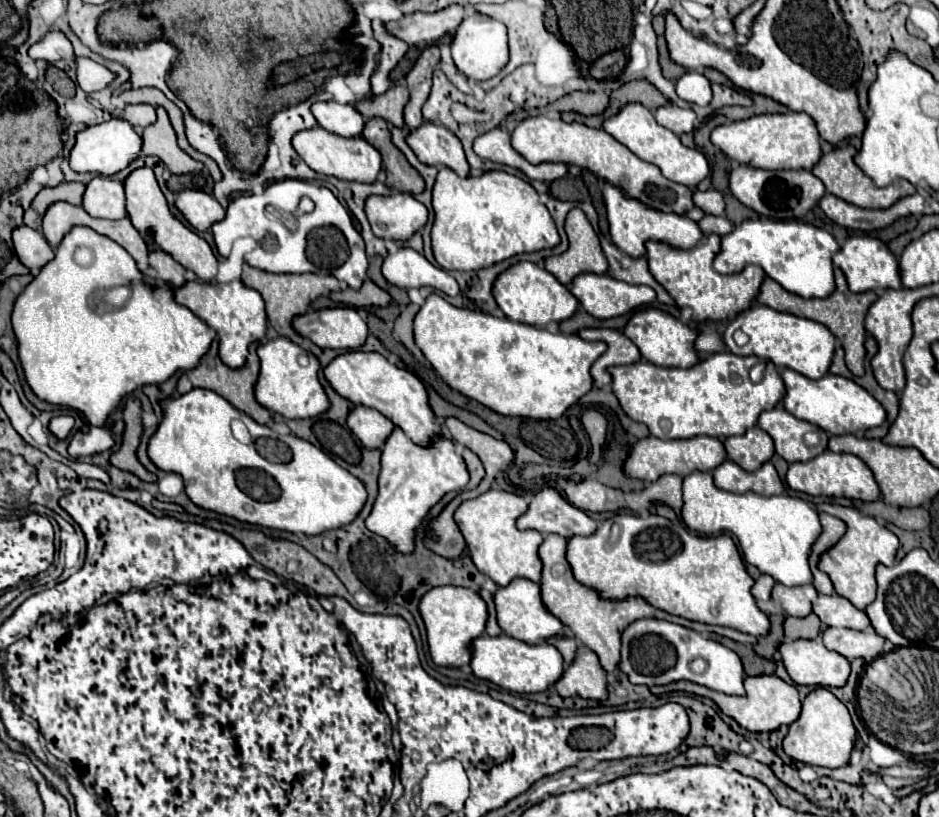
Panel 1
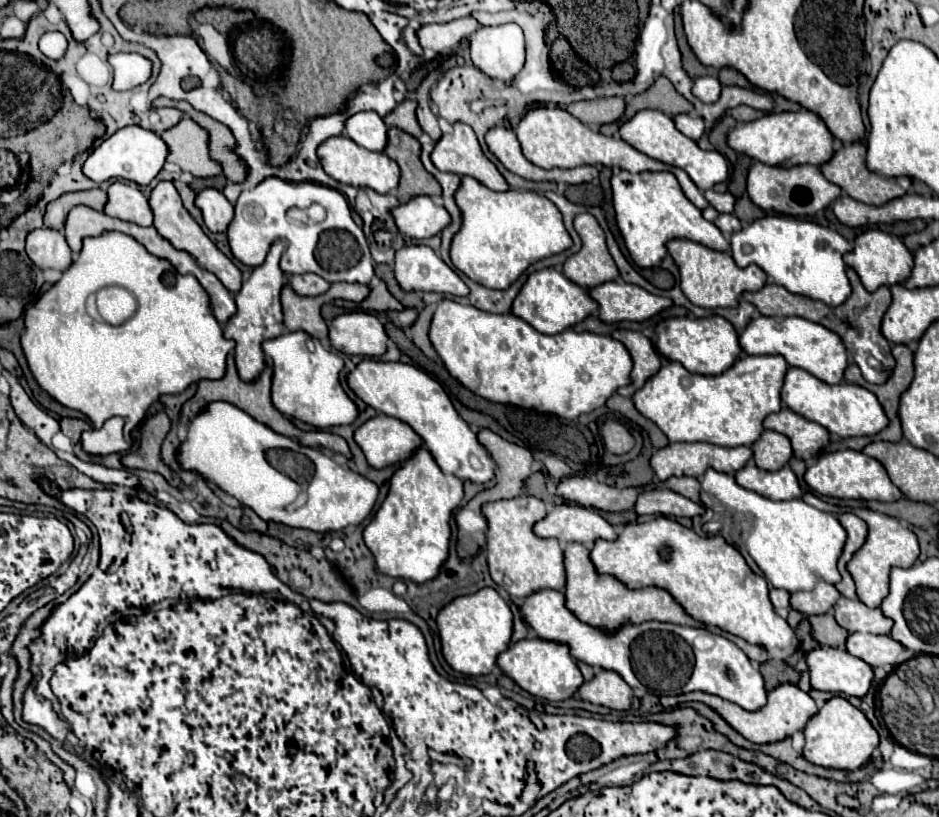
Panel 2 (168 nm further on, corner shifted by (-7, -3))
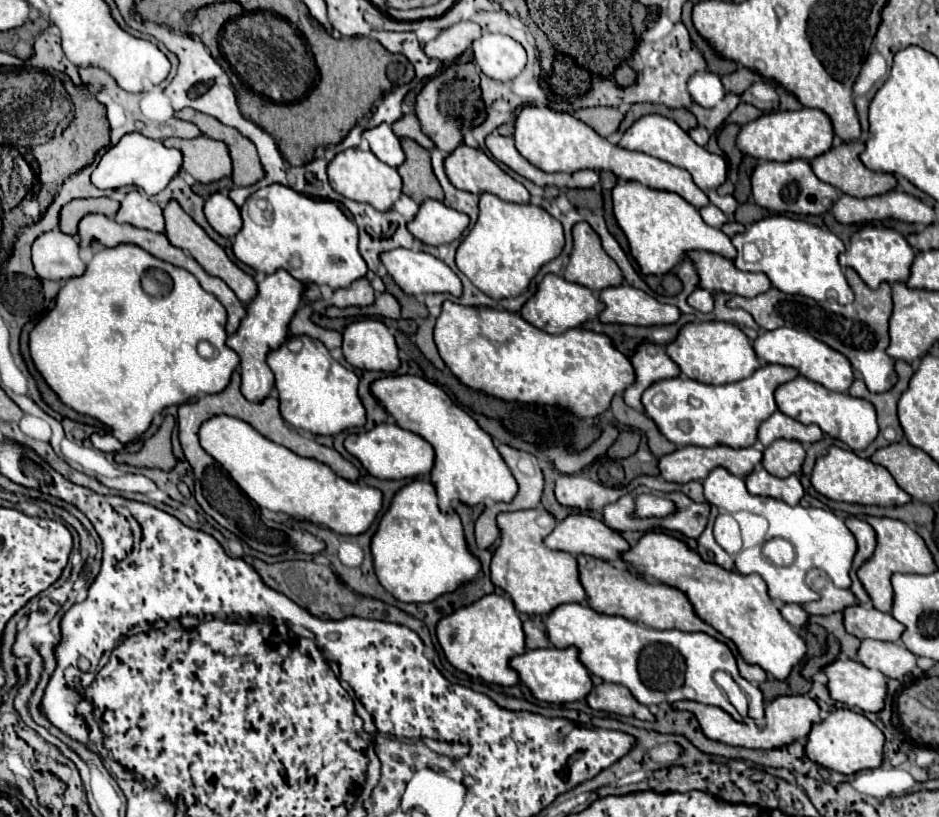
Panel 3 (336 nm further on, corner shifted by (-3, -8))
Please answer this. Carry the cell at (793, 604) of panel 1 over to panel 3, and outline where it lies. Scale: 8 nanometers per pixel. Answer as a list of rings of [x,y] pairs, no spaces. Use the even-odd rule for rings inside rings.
[[[832,582],[820,592],[820,600],[816,602],[808,602],[808,604],[802,604],[802,608],[808,612],[808,614],[832,614],[832,612],[840,612],[844,610],[846,606],[852,606],[856,604],[856,598],[852,596],[850,590],[842,590],[842,588],[836,588]]]

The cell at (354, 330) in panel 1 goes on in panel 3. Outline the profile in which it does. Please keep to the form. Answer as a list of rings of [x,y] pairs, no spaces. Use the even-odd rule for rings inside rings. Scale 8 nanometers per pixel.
[[[356,320],[342,332],[344,358],[362,370],[394,372],[398,368],[398,348],[394,336],[380,320]]]

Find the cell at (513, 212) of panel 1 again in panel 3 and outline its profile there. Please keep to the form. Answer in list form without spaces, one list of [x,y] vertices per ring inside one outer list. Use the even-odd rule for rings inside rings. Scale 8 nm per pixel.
[[[484,192],[478,202],[478,220],[456,250],[456,266],[466,278],[494,300],[524,292],[540,266],[560,256],[564,248],[562,224],[534,204],[512,204]]]

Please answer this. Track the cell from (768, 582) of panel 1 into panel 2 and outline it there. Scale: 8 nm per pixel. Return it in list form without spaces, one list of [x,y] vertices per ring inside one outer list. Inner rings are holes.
[[[770,589],[770,599],[772,599],[772,603],[774,603],[774,609],[782,615],[782,617],[786,617],[788,615],[788,609],[790,609],[790,593],[788,591],[784,591],[784,589]]]

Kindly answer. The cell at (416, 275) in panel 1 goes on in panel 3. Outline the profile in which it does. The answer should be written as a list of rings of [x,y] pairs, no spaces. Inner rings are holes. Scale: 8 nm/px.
[[[396,248],[396,250],[382,254],[382,264],[386,266],[386,270],[394,278],[394,282],[402,288],[402,292],[406,292],[410,296],[420,296],[420,294],[452,294],[456,298],[462,296],[460,278],[442,260],[434,258],[432,254]]]

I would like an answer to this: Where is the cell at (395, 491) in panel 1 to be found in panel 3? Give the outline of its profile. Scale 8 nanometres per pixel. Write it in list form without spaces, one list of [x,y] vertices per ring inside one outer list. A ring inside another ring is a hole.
[[[422,478],[408,482],[394,494],[390,508],[380,518],[378,530],[372,536],[370,552],[380,584],[400,602],[432,602],[440,594],[456,590],[460,582],[480,578],[480,562],[466,550],[466,540],[458,514],[454,510],[442,512],[438,508],[434,484]]]

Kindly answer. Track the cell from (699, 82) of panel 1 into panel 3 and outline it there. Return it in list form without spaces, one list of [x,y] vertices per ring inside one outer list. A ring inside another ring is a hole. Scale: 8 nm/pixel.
[[[712,72],[694,74],[688,82],[688,92],[690,92],[692,100],[704,108],[714,108],[726,94],[720,78]]]

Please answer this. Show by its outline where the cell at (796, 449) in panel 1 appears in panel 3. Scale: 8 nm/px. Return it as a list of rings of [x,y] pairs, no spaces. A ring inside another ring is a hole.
[[[776,410],[770,418],[766,418],[760,424],[758,430],[758,440],[768,446],[770,442],[778,440],[778,438],[786,438],[786,440],[796,440],[800,444],[810,444],[810,442],[818,442],[822,438],[822,430],[814,424],[804,426],[800,422],[796,422],[794,418],[782,414],[780,410]]]

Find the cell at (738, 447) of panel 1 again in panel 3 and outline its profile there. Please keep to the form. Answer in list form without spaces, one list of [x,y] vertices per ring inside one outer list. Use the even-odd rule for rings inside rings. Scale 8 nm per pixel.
[[[774,440],[770,446],[764,448],[764,458],[762,458],[762,466],[778,476],[778,478],[786,478],[790,474],[798,474],[804,462],[804,448],[800,442],[794,440]]]

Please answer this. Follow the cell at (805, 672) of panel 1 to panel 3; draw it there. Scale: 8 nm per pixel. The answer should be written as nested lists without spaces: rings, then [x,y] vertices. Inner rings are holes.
[[[836,658],[822,666],[828,676],[828,692],[834,700],[864,712],[878,712],[886,698],[886,678],[878,670],[870,670],[850,658]]]

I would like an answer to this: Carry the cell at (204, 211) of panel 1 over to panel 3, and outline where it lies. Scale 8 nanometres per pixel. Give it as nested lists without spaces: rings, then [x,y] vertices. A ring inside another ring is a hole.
[[[220,192],[212,194],[206,200],[204,214],[208,218],[208,224],[224,238],[234,236],[242,226],[238,206],[234,202],[230,202],[230,198],[226,194],[220,194]]]

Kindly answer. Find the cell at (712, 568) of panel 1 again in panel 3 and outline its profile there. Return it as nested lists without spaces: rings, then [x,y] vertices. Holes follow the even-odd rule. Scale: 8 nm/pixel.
[[[646,532],[636,546],[622,554],[622,562],[634,568],[638,574],[652,576],[654,580],[684,592],[698,618],[732,640],[746,662],[762,666],[774,678],[784,680],[792,666],[804,658],[804,640],[780,616],[766,592],[766,582],[758,574],[740,574],[714,562],[704,562],[698,552],[664,532]]]

